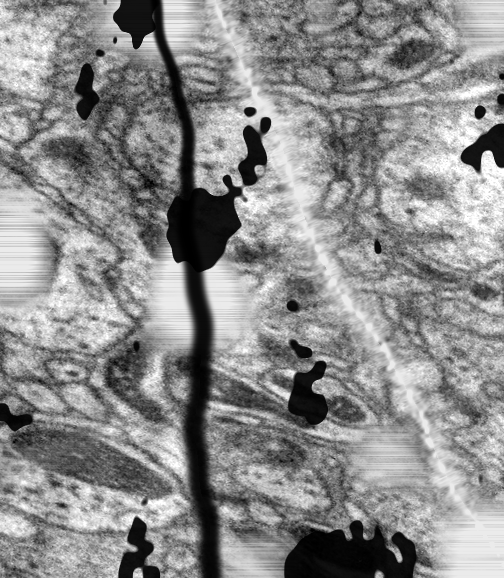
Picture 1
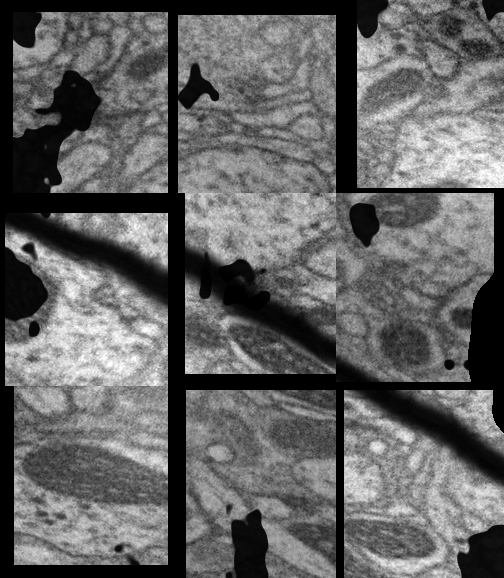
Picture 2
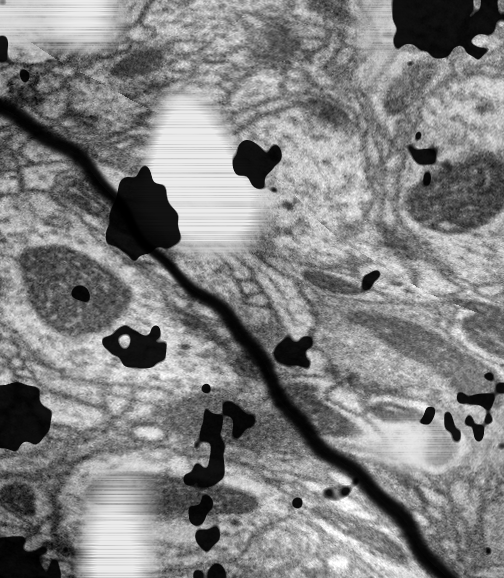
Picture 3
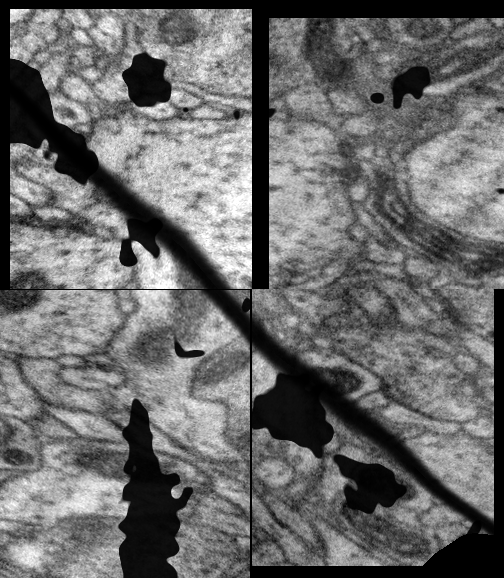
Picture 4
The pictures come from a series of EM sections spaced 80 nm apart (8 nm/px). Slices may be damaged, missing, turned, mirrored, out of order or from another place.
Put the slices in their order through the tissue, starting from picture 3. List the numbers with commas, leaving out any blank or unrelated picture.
3, 2, 1, 4

